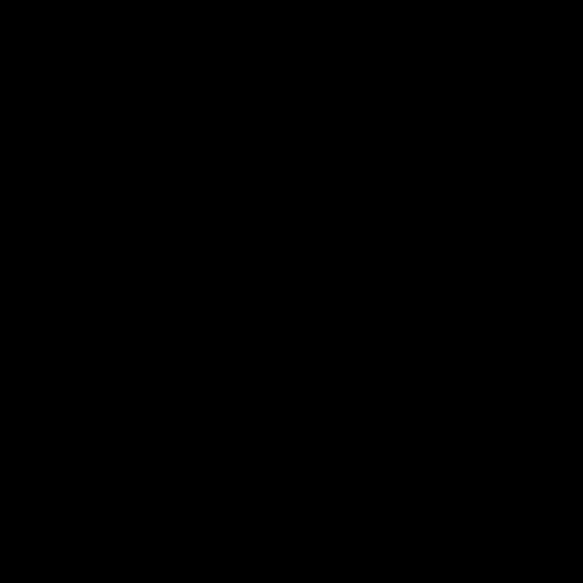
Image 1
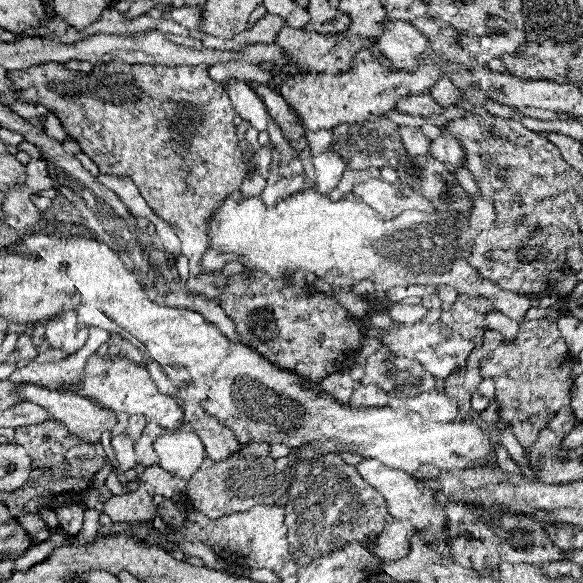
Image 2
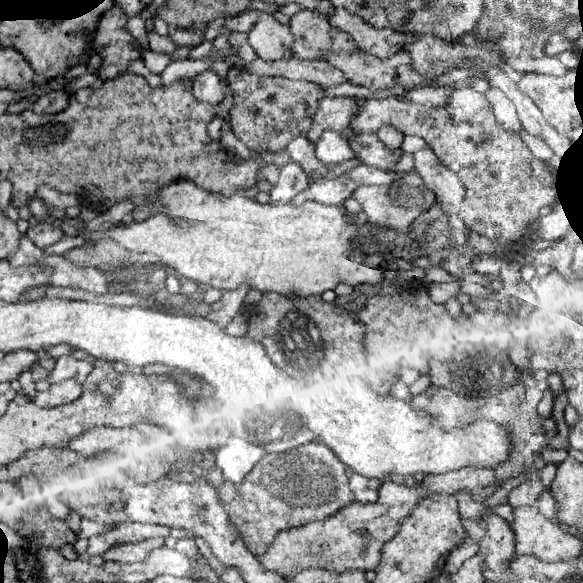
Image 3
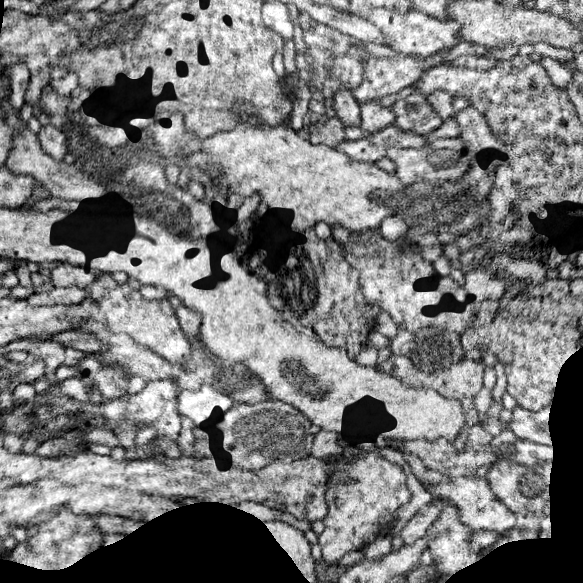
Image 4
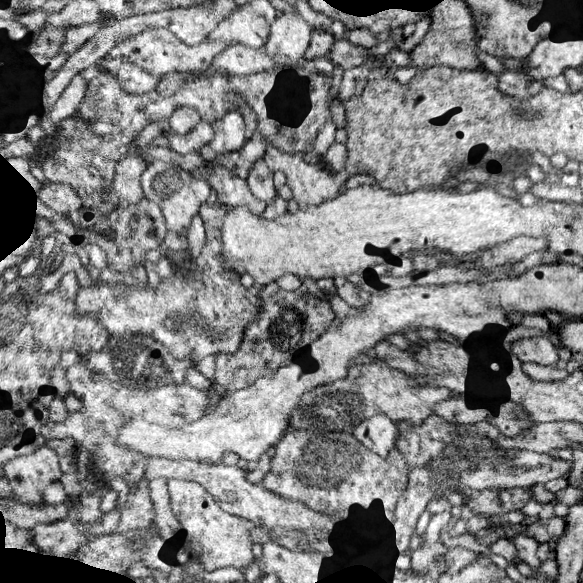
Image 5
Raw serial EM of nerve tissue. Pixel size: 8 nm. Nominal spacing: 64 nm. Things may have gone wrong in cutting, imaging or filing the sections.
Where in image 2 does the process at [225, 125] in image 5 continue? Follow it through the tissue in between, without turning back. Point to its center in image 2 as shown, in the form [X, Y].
[328, 168]

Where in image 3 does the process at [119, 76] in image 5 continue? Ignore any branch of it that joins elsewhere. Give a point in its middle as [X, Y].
[428, 96]

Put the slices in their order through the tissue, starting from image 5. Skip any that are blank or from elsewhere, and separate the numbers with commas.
5, 3, 4, 2

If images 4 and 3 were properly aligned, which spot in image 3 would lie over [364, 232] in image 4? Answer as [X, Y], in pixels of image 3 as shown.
[374, 289]

